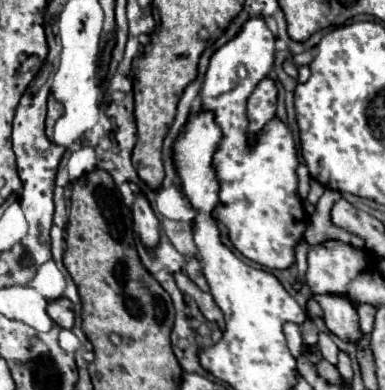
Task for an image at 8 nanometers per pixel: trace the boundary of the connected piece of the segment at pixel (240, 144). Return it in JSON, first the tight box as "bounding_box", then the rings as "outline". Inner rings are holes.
{"bounding_box":[202,16,310,270],"outline":[[[260,16],[248,18],[240,32],[212,54],[202,86],[202,108],[216,114],[216,122],[224,134],[214,154],[214,168],[220,180],[218,222],[228,228],[228,236],[242,256],[268,270],[284,270],[294,264],[294,246],[302,240],[310,222],[296,194],[298,154],[294,138],[288,126],[274,118],[258,134],[254,148],[246,144],[246,100],[254,86],[272,70],[276,54],[274,44],[276,38],[266,20]],[[242,70],[246,70],[246,74],[240,74]]]}

